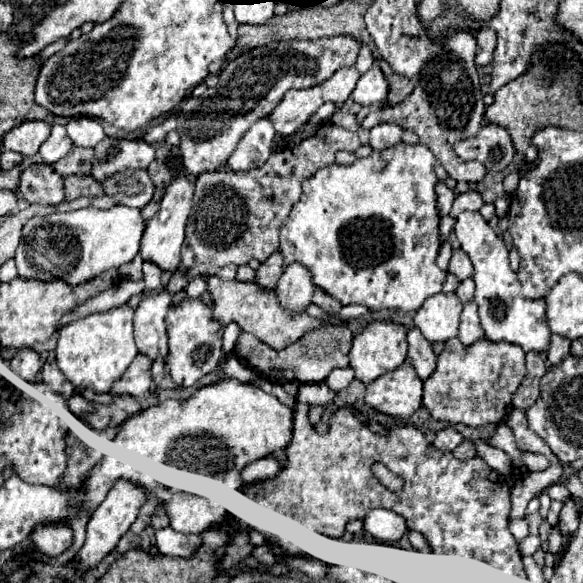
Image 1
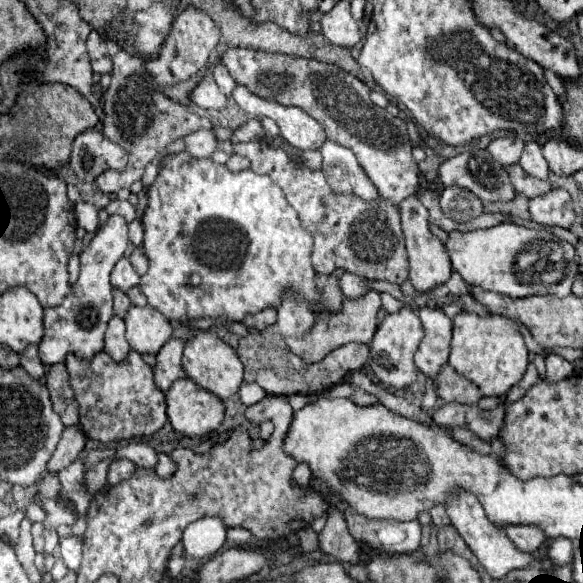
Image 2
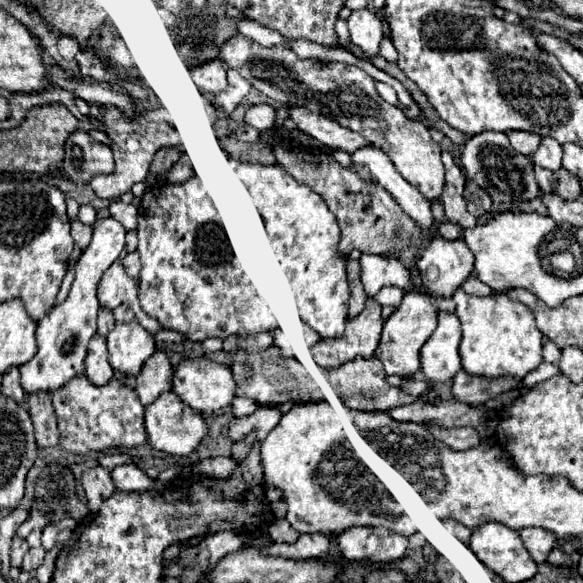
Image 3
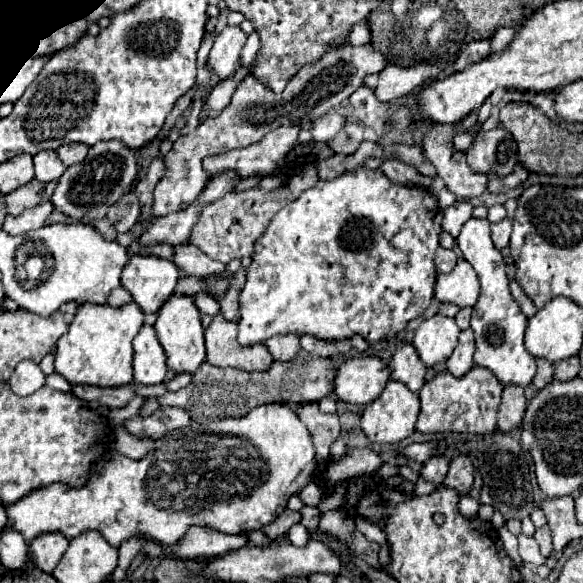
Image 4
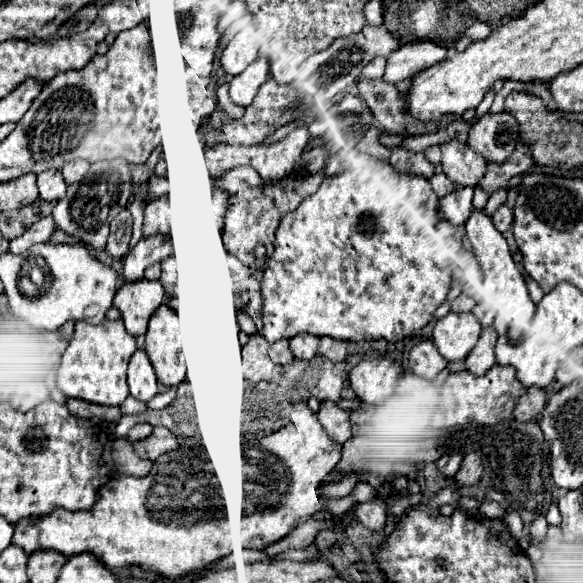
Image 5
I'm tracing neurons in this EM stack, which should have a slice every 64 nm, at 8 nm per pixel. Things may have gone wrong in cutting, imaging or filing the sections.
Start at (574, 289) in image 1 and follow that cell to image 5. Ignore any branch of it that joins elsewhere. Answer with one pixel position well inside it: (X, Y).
(566, 318)

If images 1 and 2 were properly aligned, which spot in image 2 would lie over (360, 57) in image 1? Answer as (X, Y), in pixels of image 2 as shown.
(227, 69)

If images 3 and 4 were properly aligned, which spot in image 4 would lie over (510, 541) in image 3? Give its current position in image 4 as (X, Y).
(79, 546)

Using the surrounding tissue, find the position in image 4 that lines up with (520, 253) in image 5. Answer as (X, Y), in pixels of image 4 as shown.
(517, 269)

